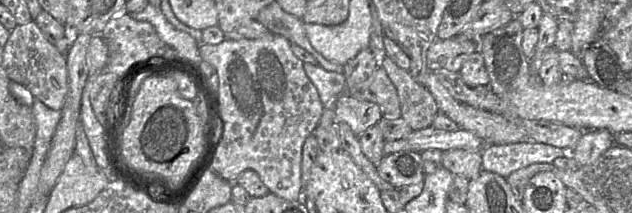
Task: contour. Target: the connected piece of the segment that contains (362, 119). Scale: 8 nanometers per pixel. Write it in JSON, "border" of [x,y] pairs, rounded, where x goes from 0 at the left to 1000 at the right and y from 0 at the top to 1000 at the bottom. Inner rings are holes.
{"border":[[[540,441],[530,469],[528,577],[544,577],[562,629],[571,629],[606,549],[597,488]]]}

